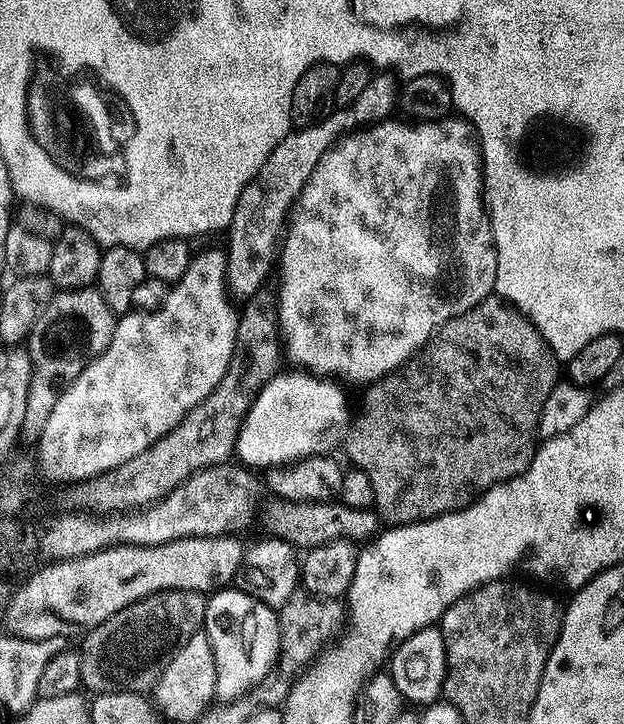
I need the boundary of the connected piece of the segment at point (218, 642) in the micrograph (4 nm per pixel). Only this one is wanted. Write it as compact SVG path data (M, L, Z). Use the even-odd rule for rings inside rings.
M235 586L221 588L208 596L203 631L207 632L216 659L216 700L229 702L245 696L256 684L262 683L277 667L280 655L280 618L277 609L255 600Z

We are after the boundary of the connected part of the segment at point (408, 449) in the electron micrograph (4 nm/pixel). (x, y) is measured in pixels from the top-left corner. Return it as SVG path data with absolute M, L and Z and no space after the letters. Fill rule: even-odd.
M495 294L478 302L478 306L466 310L466 314L458 314L447 320L438 329L435 337L401 368L395 368L380 380L373 380L363 389L364 401L360 404L360 413L351 417L342 441L342 449L344 448L345 454L352 459L351 463L360 468L366 474L366 478L370 478L370 486L374 486L374 511L377 517L383 523L385 520L385 525L388 526L433 520L436 516L445 516L447 512L457 512L459 508L465 508L467 504L474 503L476 497L483 496L489 488L523 474L536 456L542 406L546 398L550 398L550 390L554 390L554 386L561 379L560 374L562 376L561 365L540 331L516 307Z

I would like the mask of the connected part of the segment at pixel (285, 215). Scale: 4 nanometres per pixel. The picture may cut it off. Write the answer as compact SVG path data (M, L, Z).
M388 70L377 71L352 104L337 107L337 112L330 113L325 120L320 118L289 132L286 138L282 138L282 142L278 142L278 146L274 146L262 170L258 170L254 179L244 187L234 206L234 218L226 232L226 280L229 293L237 301L240 299L240 302L247 302L259 297L260 287L267 282L271 272L273 275L278 260L278 241L285 231L292 206L300 197L300 191L310 178L314 166L318 166L324 151L357 126L379 124L395 113L392 111L398 108L402 84L395 75L391 75L393 73Z

